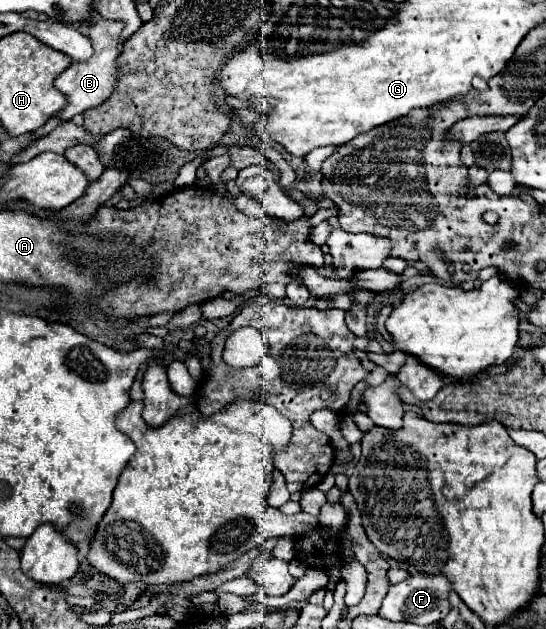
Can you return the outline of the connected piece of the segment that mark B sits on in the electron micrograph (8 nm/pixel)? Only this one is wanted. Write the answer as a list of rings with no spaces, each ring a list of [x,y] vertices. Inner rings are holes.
[[[94,17],[82,23],[78,29],[92,41],[94,55],[88,61],[72,63],[54,81],[54,87],[68,97],[68,105],[60,113],[56,113],[56,117],[64,121],[70,121],[76,113],[84,113],[90,107],[98,107],[108,95],[112,95],[112,89],[116,87],[116,59],[122,53],[122,45],[124,45],[124,41],[120,39],[120,33],[124,29],[122,21],[108,21],[104,17]]]

